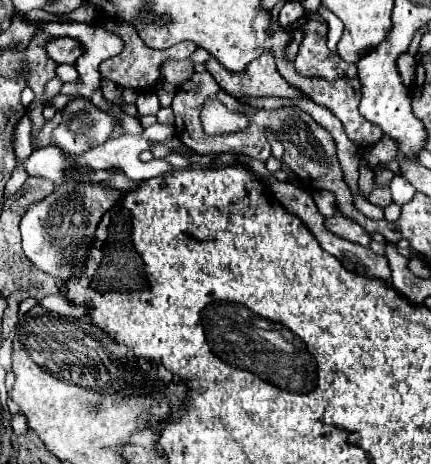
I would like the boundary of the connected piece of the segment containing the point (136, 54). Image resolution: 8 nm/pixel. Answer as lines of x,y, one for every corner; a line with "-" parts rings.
112,19
112,31
118,33
118,35
124,39
124,51
122,51
118,57
112,57
112,59
104,61
104,63
100,65
100,73
102,73
104,79
108,77
110,81
114,81
114,83
120,85
120,87
154,89
156,81
160,79
160,67
162,67
164,61
168,61
168,59
174,59
174,61
186,59
186,57
190,57
192,51
196,49
196,43
192,43
192,41
176,43
176,45
172,45
172,47
168,47
168,49
152,49
152,47
148,47
148,45
140,39
140,35
138,35
128,23
124,23
124,21
120,23
120,21
114,21
114,19

